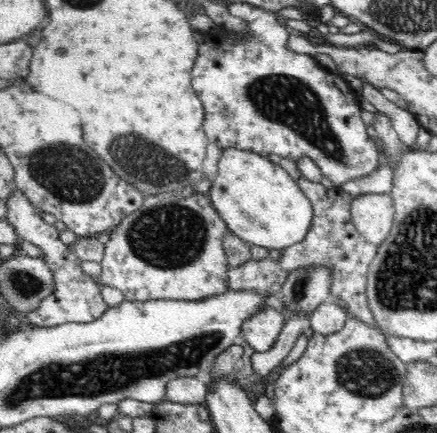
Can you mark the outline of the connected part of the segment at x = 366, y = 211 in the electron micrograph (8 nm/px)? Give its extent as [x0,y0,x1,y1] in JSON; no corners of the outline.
[351,194,393,246]

